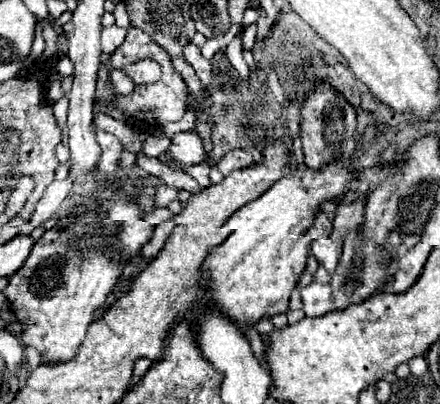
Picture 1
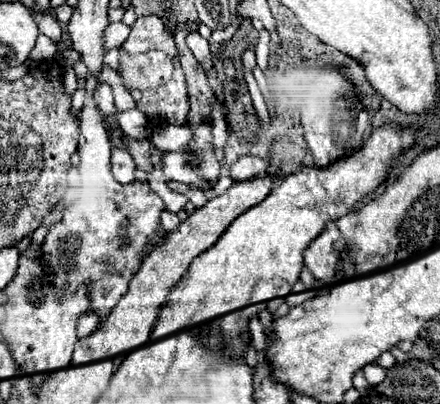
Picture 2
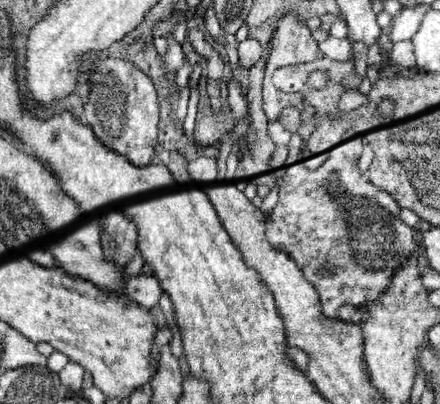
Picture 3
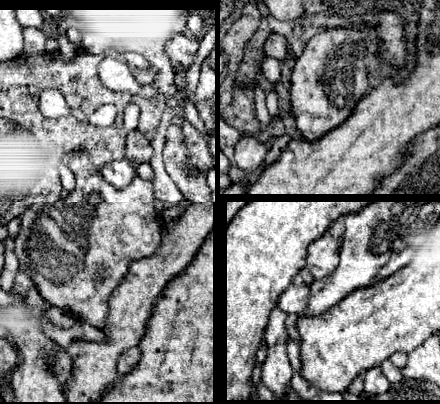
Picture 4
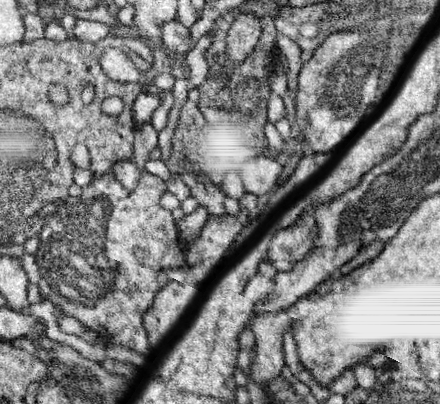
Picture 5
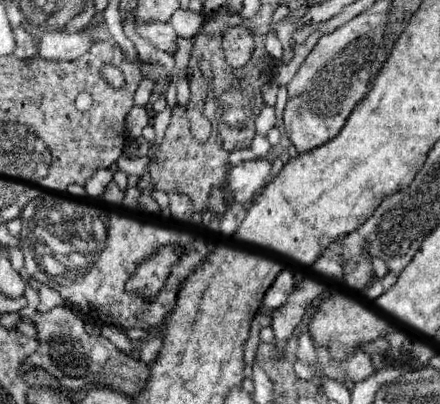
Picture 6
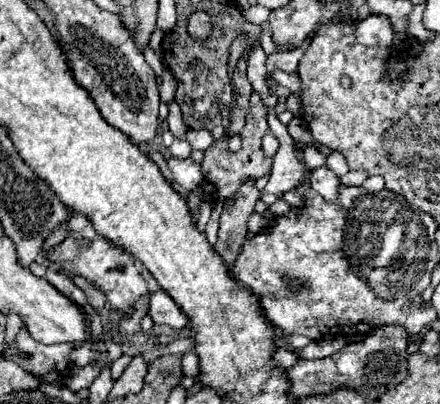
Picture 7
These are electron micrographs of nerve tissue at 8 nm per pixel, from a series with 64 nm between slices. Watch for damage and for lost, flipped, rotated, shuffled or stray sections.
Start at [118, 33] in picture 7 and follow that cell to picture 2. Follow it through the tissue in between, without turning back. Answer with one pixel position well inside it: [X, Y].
[334, 125]

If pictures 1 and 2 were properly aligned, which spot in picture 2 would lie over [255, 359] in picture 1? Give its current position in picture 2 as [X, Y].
[240, 347]

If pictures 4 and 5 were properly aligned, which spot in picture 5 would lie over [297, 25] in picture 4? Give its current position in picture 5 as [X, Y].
[300, 37]

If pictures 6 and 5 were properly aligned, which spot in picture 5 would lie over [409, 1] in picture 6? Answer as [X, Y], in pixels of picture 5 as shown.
[422, 5]

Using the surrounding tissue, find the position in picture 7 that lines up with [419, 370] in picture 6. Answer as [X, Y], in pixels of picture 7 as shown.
[30, 385]

